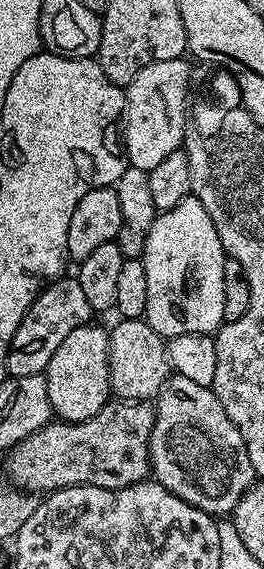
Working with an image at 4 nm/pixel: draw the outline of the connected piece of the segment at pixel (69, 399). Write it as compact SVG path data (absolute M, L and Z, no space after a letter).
M84 325L78 327L57 345L57 353L49 361L45 372L49 389L49 405L52 412L64 423L80 423L89 421L112 398L109 381L109 357L107 356L106 330Z

